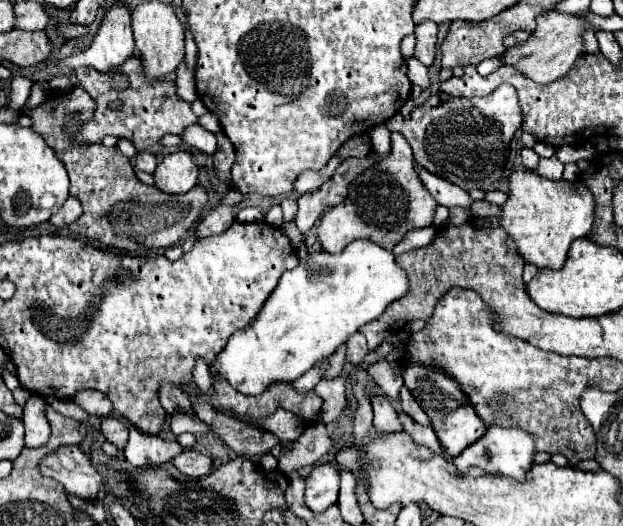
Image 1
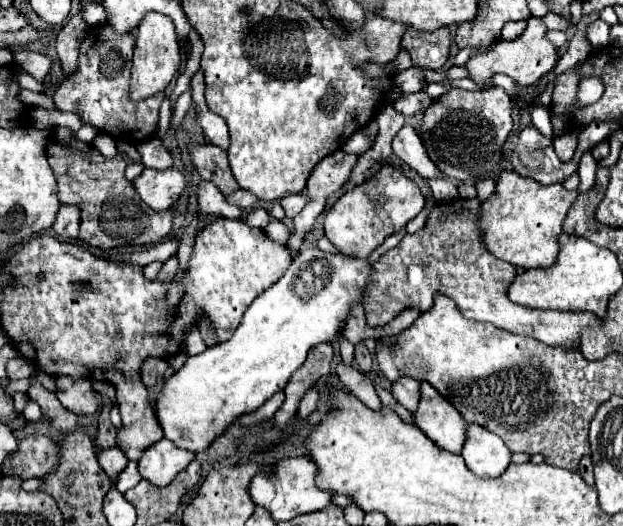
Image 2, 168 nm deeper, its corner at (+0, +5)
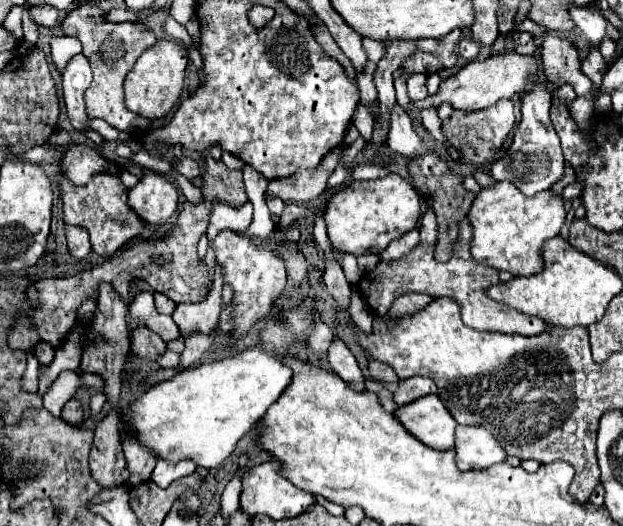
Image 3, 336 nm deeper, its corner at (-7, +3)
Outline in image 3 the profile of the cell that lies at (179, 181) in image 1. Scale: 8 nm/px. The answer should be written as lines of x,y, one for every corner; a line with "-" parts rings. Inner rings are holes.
147,172
147,174
139,180
139,184
129,190
129,206
131,206
147,224
151,224
151,226
163,224
165,220
169,220
169,218
175,214
175,210
177,210
177,206
179,206
179,190
177,190
177,186
175,186
171,180
167,180
165,176
161,176
161,174
157,174
157,172

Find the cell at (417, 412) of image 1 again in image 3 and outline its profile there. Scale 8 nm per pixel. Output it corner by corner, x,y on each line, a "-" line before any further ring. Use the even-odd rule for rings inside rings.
413,376
413,378
407,378
407,380
399,380
399,386
395,390
395,402
399,406
405,406
405,404
419,400
421,396
435,394
435,392
437,392
437,386
429,378

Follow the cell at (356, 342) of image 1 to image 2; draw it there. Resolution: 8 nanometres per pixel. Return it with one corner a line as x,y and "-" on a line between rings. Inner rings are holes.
362,342
356,344
356,364
362,372
372,372
372,358
370,358
370,352
366,350
366,346

